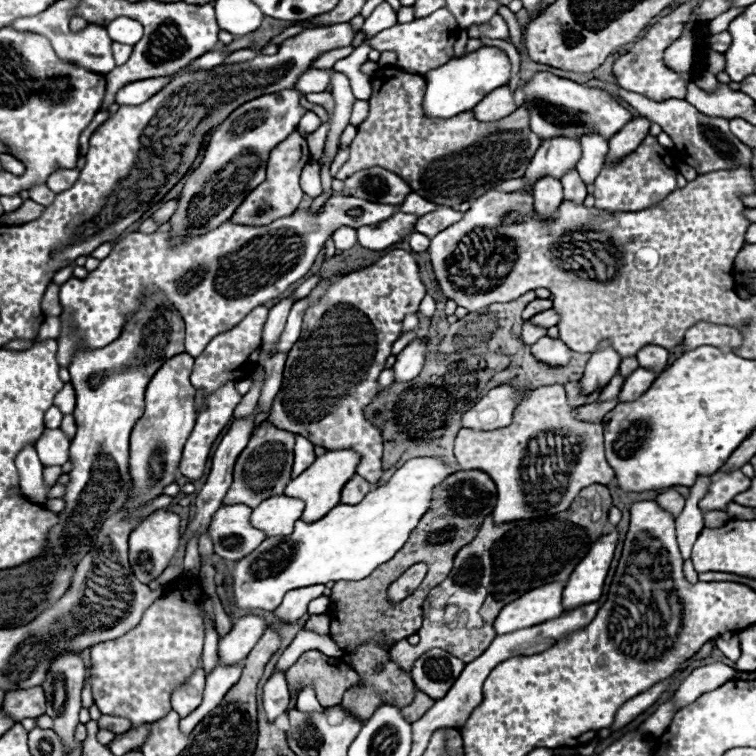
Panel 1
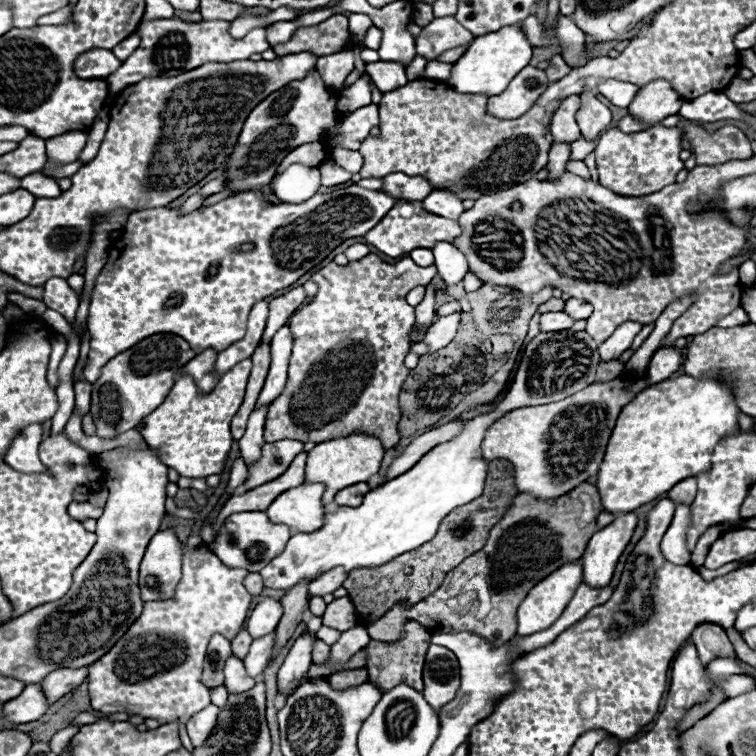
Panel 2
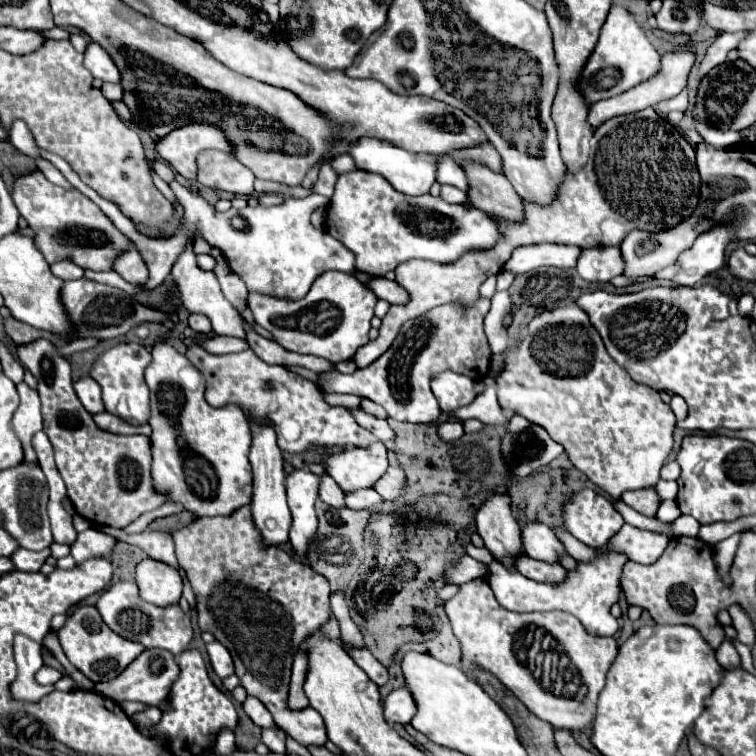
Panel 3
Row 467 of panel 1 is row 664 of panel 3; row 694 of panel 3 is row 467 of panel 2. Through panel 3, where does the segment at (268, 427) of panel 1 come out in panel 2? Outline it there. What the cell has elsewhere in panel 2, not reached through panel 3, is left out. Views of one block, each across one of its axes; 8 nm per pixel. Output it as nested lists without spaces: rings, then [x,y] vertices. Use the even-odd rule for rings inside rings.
[[[278,440],[272,444],[264,444],[262,458],[248,468],[250,476],[246,484],[238,488],[238,492],[246,492],[246,488],[256,488],[258,484],[266,484],[278,478],[282,472],[286,472],[286,468],[300,452],[304,452],[304,442],[300,440]]]

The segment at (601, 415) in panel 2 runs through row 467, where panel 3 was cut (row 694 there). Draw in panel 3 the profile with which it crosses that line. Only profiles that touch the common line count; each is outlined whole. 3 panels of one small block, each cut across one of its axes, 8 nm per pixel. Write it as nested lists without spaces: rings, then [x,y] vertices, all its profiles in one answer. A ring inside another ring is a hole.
[[[484,578],[462,584],[460,592],[446,602],[446,614],[452,622],[454,636],[462,646],[460,668],[470,680],[476,682],[476,670],[496,676],[534,716],[558,730],[582,732],[586,728],[592,728],[596,718],[596,700],[604,688],[606,672],[618,652],[618,644],[614,638],[588,634],[582,622],[566,612],[510,612],[498,606]]]

